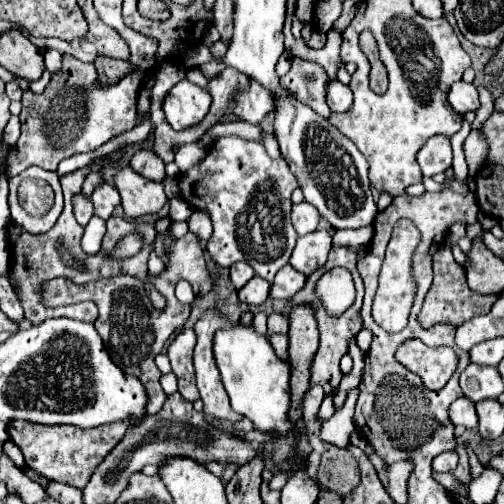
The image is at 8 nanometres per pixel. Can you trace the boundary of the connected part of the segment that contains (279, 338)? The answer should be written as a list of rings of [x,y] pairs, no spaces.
[[[272,334],[272,336],[268,336],[268,340],[270,340],[276,356],[282,360],[288,360],[288,336],[286,334]]]

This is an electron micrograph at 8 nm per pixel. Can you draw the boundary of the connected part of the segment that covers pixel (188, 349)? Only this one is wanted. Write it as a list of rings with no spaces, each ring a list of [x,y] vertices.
[[[184,328],[174,342],[168,346],[168,358],[172,364],[172,372],[178,378],[178,386],[180,386],[180,394],[188,400],[194,402],[200,398],[198,390],[196,390],[196,382],[194,382],[194,368],[192,368],[192,350],[196,344],[196,334],[192,328]]]

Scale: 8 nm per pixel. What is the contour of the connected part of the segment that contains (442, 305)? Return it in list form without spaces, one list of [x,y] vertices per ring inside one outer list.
[[[442,246],[436,256],[434,256],[434,280],[432,280],[432,288],[428,290],[428,296],[422,304],[422,310],[418,314],[418,322],[420,324],[440,324],[440,322],[448,322],[454,326],[460,326],[462,322],[478,316],[478,314],[486,314],[490,310],[490,306],[494,304],[496,296],[492,294],[482,294],[480,296],[480,306],[476,304],[476,294],[468,288],[466,284],[466,272],[464,268],[454,260],[450,246]]]

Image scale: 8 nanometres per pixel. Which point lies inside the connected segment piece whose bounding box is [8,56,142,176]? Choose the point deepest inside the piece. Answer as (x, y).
(73, 115)

